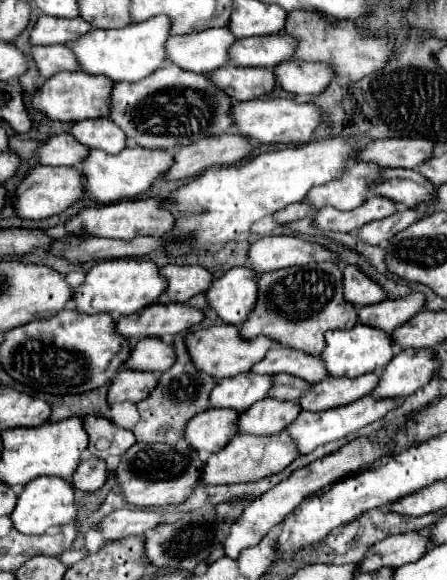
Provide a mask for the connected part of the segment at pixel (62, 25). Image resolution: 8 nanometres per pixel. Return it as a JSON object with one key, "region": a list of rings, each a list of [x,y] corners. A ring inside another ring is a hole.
{"region":[[[38,17],[36,25],[30,33],[32,45],[48,45],[46,41],[66,41],[76,39],[76,35],[84,35],[84,31],[90,31],[92,25],[86,23],[80,17],[74,19],[60,19],[60,17]]]}

